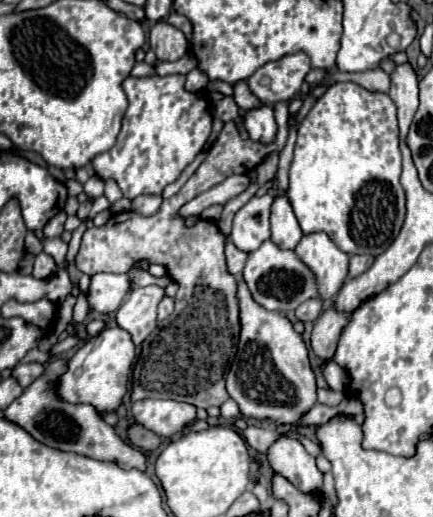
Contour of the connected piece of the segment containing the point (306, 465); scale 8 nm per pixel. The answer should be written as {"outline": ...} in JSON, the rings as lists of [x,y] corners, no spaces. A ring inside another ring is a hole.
{"outline":[[[281,437],[267,451],[267,461],[275,473],[287,477],[301,493],[323,491],[323,473],[315,465],[315,457],[305,451],[305,447],[289,437]]]}

